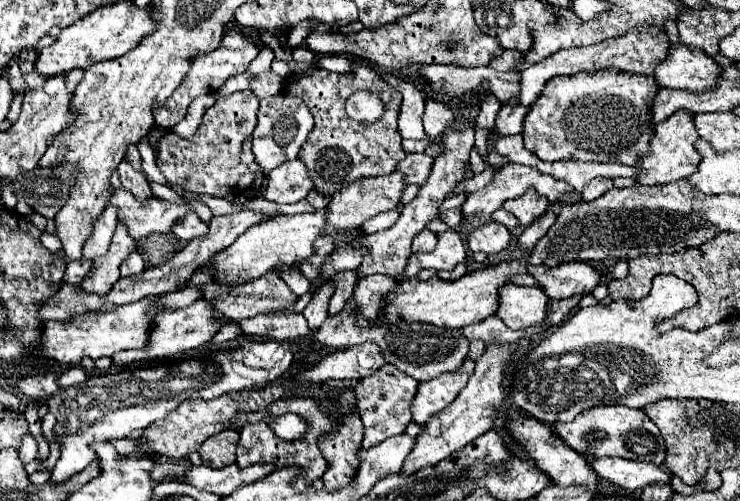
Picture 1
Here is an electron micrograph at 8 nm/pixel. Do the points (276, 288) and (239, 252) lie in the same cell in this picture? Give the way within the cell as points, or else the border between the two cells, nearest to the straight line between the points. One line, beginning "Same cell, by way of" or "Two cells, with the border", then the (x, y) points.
Two cells, with the border (214, 281), (221, 282), (221, 284), (237, 286), (240, 284), (248, 283), (250, 281), (255, 281), (256, 279), (262, 277), (264, 273), (274, 270)

